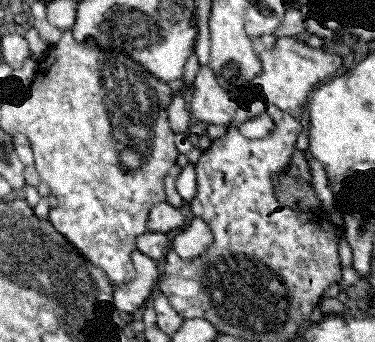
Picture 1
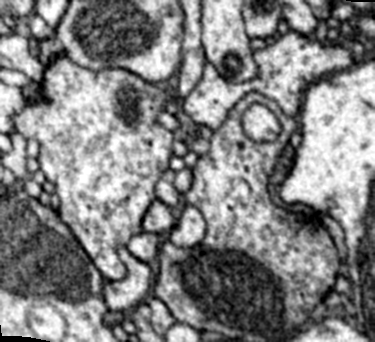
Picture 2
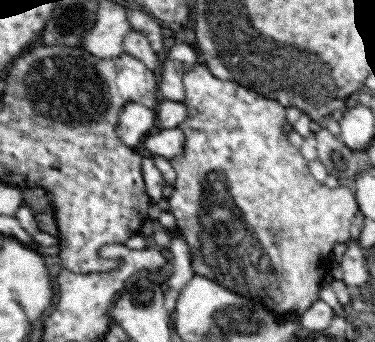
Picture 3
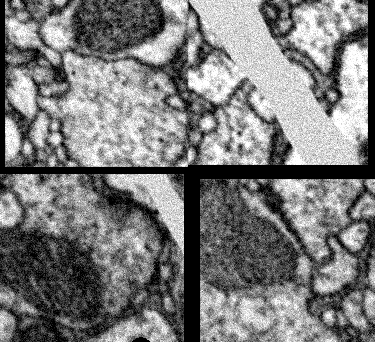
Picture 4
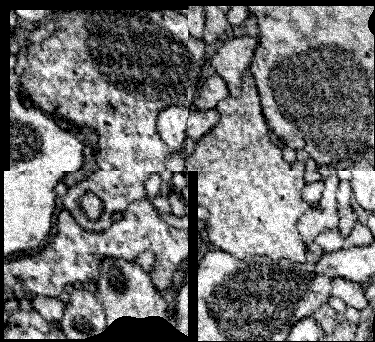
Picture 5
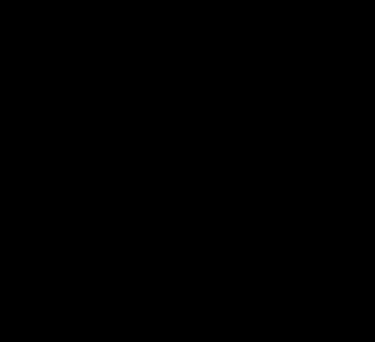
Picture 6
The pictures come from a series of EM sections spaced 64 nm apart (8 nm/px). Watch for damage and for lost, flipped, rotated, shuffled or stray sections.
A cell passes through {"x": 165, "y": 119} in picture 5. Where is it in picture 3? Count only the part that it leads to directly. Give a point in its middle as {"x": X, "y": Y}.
{"x": 134, "y": 123}

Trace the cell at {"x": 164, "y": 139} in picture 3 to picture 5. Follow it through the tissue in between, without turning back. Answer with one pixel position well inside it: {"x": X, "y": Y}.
{"x": 196, "y": 123}

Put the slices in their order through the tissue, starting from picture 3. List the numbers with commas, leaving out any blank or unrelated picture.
3, 1, 2, 4, 5

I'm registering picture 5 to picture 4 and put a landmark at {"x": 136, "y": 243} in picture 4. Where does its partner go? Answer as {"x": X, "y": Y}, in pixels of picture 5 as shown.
{"x": 49, "y": 82}

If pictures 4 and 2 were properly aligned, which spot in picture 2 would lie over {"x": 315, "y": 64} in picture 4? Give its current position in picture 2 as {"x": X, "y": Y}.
{"x": 277, "y": 107}

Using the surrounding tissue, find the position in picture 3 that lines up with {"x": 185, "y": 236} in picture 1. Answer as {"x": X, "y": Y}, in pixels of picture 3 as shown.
{"x": 145, "y": 130}

